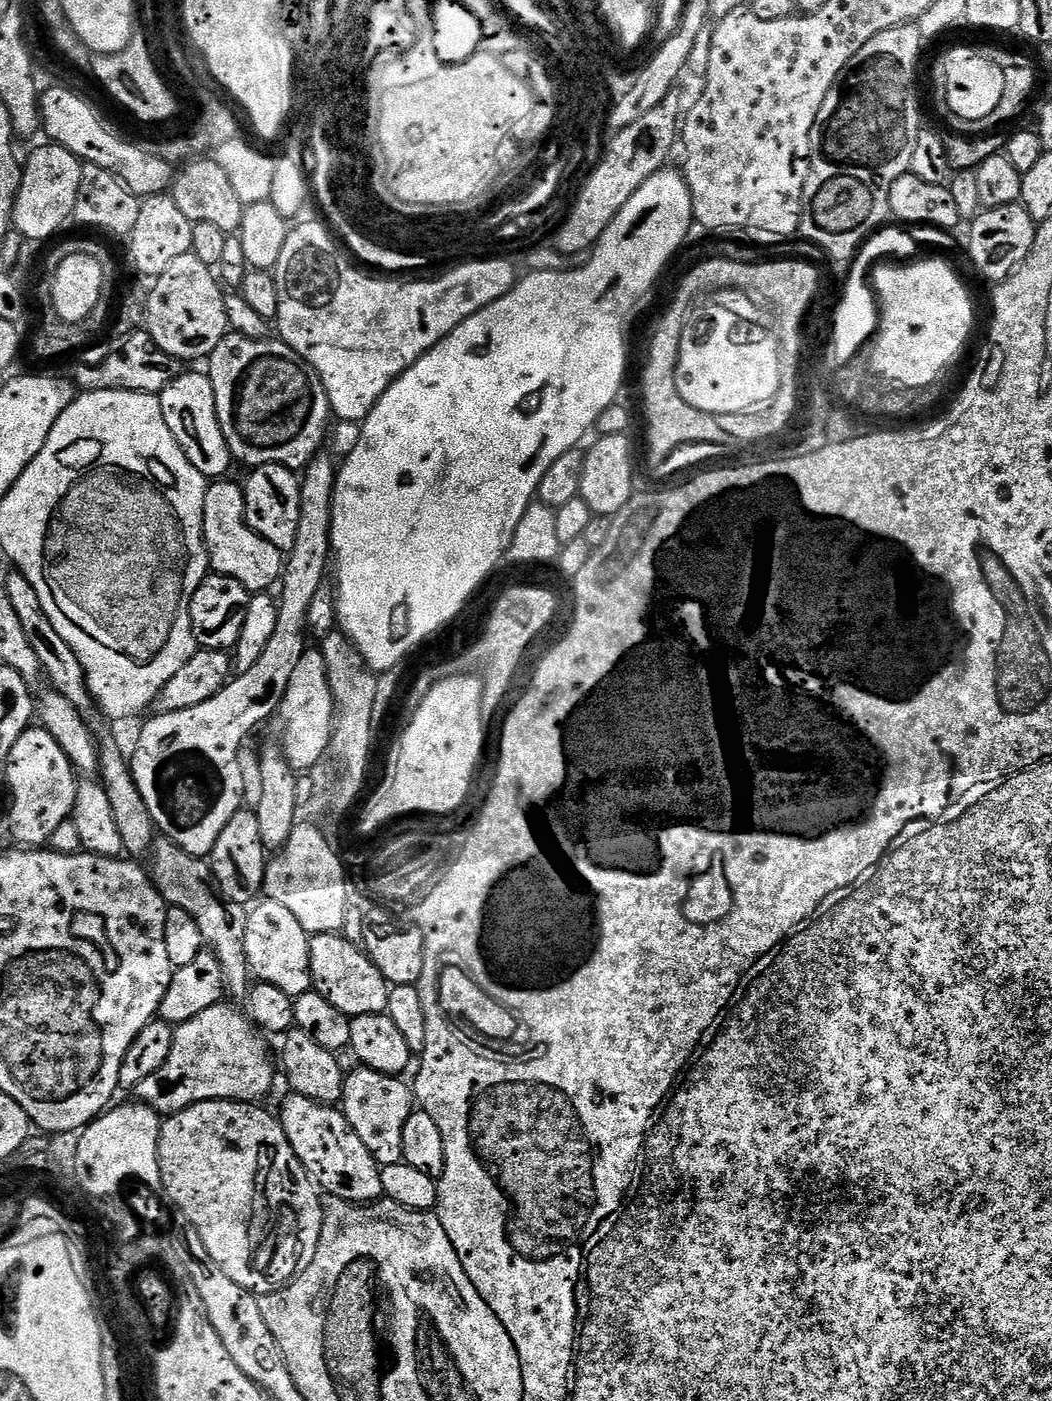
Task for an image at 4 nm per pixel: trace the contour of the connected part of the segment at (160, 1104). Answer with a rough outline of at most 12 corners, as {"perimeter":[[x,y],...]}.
{"perimeter":[[228,1002],[175,1025],[135,1099],[164,1118],[263,1101],[272,1056]]}

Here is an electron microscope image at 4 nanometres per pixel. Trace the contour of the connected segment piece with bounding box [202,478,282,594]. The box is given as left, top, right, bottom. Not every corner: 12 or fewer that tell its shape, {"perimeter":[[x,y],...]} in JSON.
{"perimeter":[[209,483],[211,571],[249,594],[282,576],[282,553],[244,520],[244,490]]}

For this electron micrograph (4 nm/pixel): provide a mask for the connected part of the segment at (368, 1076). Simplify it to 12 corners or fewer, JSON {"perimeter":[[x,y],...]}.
{"perimeter":[[345,1075],[344,1116],[379,1167],[401,1163],[415,1105],[401,1077]]}

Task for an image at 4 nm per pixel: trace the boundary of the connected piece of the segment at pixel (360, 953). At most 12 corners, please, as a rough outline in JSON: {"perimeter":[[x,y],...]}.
{"perimeter":[[308,942],[312,988],[342,1014],[388,1011],[388,979],[363,947]]}

